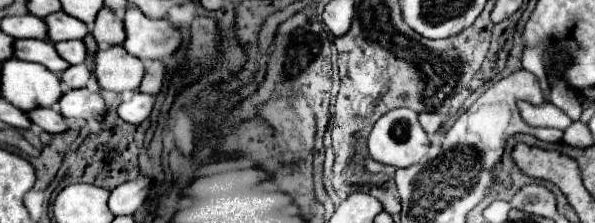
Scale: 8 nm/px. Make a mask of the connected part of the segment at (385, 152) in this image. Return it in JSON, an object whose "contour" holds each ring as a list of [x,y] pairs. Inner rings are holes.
{"contour":[[[395,108],[395,110],[383,114],[375,122],[375,126],[373,126],[373,130],[371,130],[369,138],[367,138],[367,146],[369,146],[369,154],[371,154],[373,160],[377,160],[381,164],[395,166],[395,168],[407,168],[407,166],[417,164],[427,154],[429,136],[421,128],[415,110]]]}

